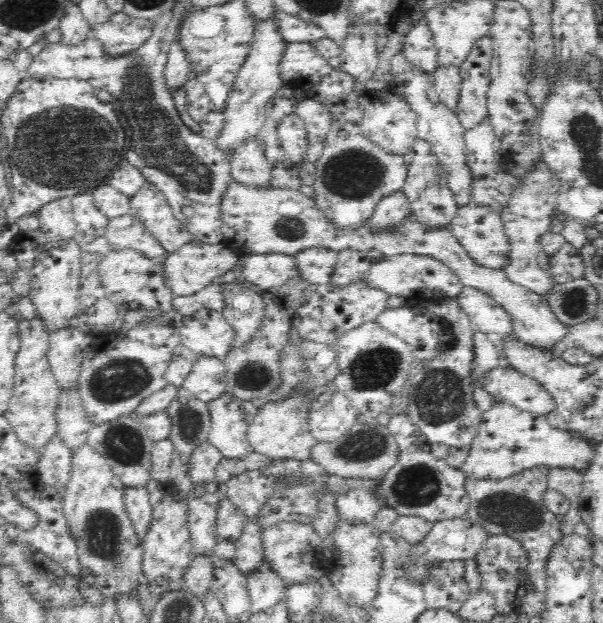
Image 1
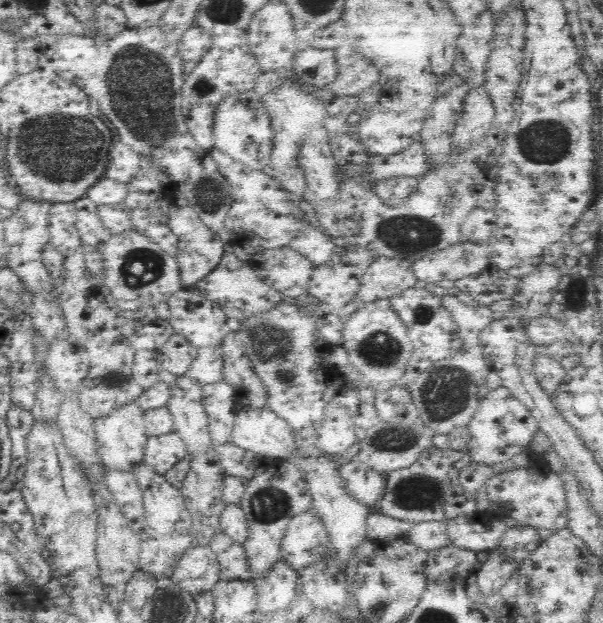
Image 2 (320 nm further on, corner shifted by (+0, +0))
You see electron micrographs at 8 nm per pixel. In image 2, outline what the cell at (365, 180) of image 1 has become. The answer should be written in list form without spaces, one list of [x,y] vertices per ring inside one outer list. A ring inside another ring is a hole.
[[[415,139],[410,145],[407,145],[402,153],[391,156],[373,156],[369,170],[372,170],[367,178],[369,181],[377,182],[382,178],[418,177],[421,178],[424,173],[428,173],[432,165],[432,157],[428,155],[424,142],[421,139]]]

